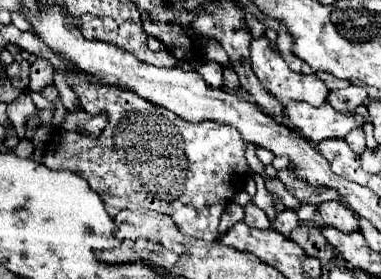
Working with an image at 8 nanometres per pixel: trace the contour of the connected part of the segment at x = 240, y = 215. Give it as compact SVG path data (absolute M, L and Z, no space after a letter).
M236 203L227 204L227 208L225 208L224 213L221 216L220 224L218 227L218 238L226 233L234 224L239 221L242 221L244 218L243 206L240 206Z

